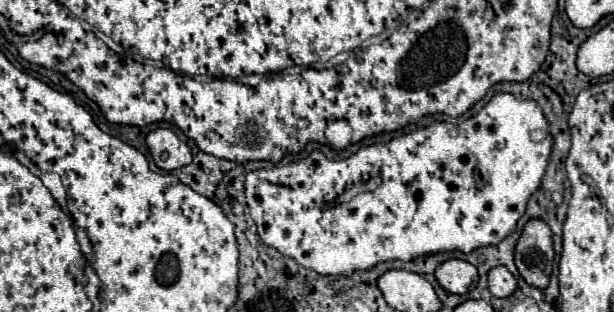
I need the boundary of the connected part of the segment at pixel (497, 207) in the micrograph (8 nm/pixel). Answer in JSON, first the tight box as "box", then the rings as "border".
{"box":[245,93,553,277],"border":[[[495,93],[493,99],[473,117],[461,121],[461,123],[447,123],[447,121],[433,121],[431,125],[423,129],[409,131],[401,137],[395,137],[387,143],[373,143],[369,147],[361,147],[355,155],[349,159],[339,159],[331,161],[327,159],[321,151],[313,151],[301,161],[289,163],[289,165],[277,165],[271,169],[257,169],[247,173],[245,179],[245,199],[249,213],[253,221],[257,223],[257,233],[261,241],[269,247],[275,247],[281,255],[295,259],[299,265],[313,269],[319,275],[345,275],[349,277],[355,271],[367,271],[373,269],[377,263],[383,261],[411,261],[423,255],[437,255],[445,251],[461,251],[461,253],[471,253],[479,247],[487,245],[499,245],[507,235],[511,235],[517,227],[517,221],[525,213],[529,197],[541,187],[541,179],[545,175],[549,157],[553,151],[553,137],[549,135],[547,139],[547,119],[533,99],[517,99],[511,93]]]}

